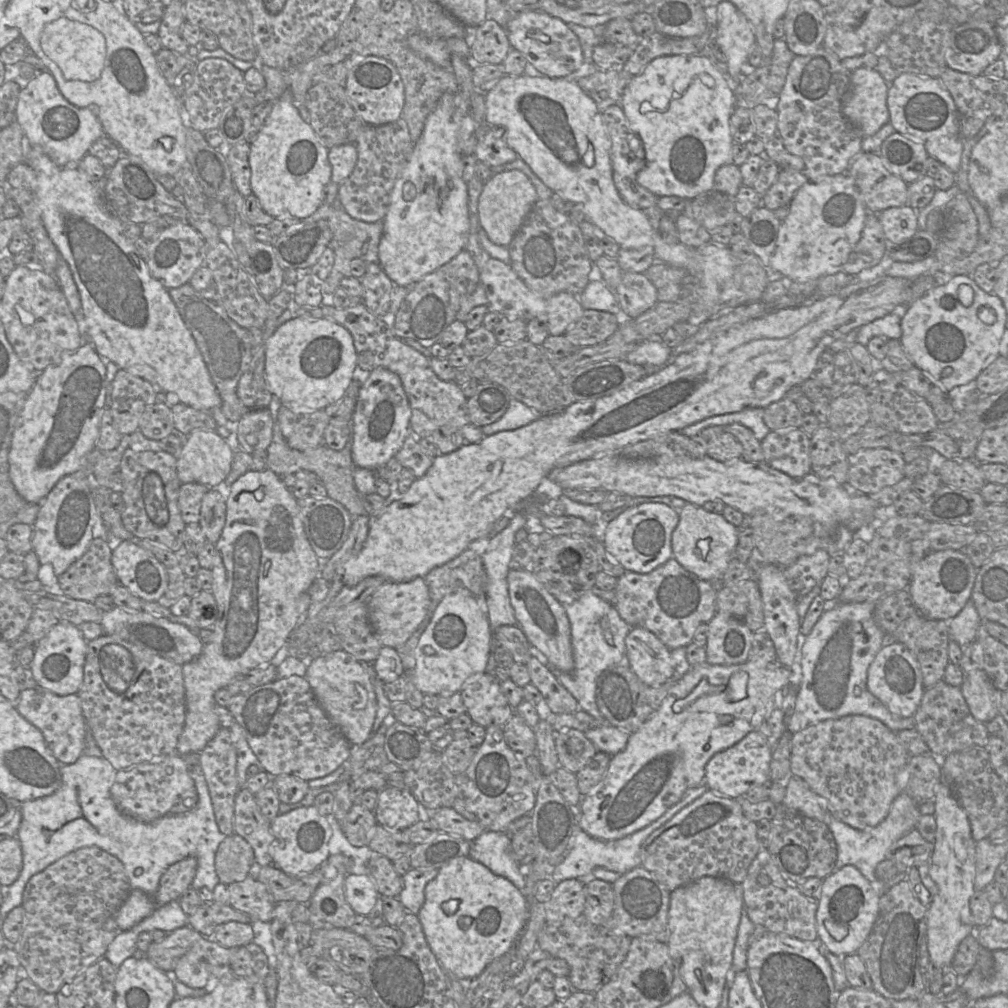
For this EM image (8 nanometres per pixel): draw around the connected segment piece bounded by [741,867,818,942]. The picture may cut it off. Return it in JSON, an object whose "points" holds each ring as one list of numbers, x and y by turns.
{"points":[[761,869,748,871,742,882,744,907,747,910,750,921,755,925,766,928,767,932,785,934,801,941,813,942,818,938,816,911,817,901,802,894,798,887,790,885,787,888,779,888,773,884,760,886,757,878]]}

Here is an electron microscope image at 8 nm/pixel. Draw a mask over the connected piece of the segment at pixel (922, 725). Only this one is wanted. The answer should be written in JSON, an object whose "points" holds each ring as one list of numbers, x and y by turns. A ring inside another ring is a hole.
{"points":[[944,680,926,688,915,715,915,730,922,736,930,753,938,759,963,751,970,747,985,747,990,737,985,723,976,720,963,697,960,687,947,684]]}

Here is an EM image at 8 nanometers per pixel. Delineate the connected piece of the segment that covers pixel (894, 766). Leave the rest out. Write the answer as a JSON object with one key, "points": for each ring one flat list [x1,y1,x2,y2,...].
{"points":[[847,715,838,719,821,721,792,734,790,769,792,776,802,779,814,793,821,797,821,799,825,802,828,811,835,818,854,829,865,830,880,824,887,817,895,798,904,792,910,777,908,767,910,756,911,755,907,749,898,739,896,732,889,729,881,721,864,715]]}

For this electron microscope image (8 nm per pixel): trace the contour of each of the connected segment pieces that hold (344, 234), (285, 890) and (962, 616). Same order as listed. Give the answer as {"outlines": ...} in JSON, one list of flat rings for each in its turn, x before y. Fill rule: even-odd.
{"outlines":[[[322,204,312,215,300,219,300,222,314,222,320,219,328,222,332,232,328,247,334,251,334,265,329,276,321,282,323,293,326,296,332,296,340,287,341,280,351,275,350,263,353,259,362,259,367,263,379,263,379,244,383,234,383,220,374,223,359,221,350,217,344,209,336,209,332,205]],[[255,858,251,875,264,884,275,903,308,903,324,879,319,868,308,874,291,876,274,865,259,866,255,863]],[[970,598,963,609,952,619,948,621,949,640,957,642,961,648,965,648,977,637,982,619]]]}

